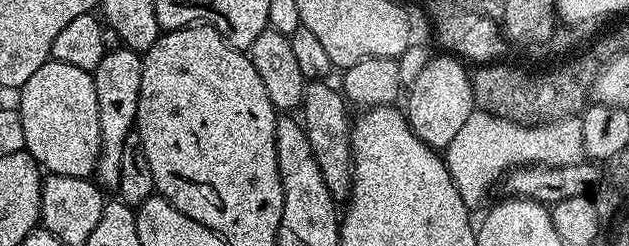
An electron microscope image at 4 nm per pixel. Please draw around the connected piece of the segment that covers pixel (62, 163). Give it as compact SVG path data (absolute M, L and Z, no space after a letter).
M47 60L28 82L20 89L22 97L16 101L20 118L24 122L25 151L47 173L56 176L85 176L95 175L98 166L98 155L102 149L100 134L100 110L96 106L96 86L93 75L80 66L68 66L59 60Z

